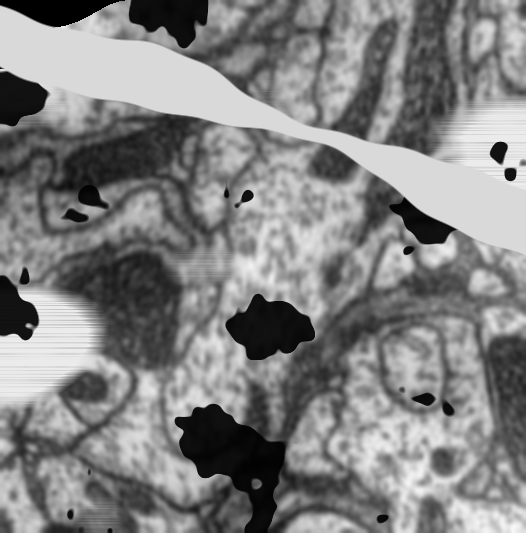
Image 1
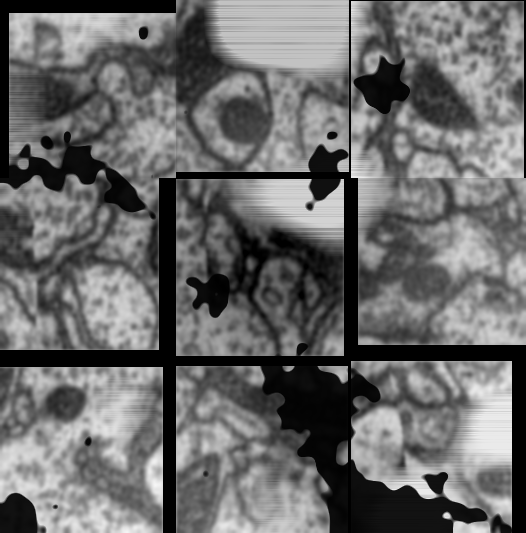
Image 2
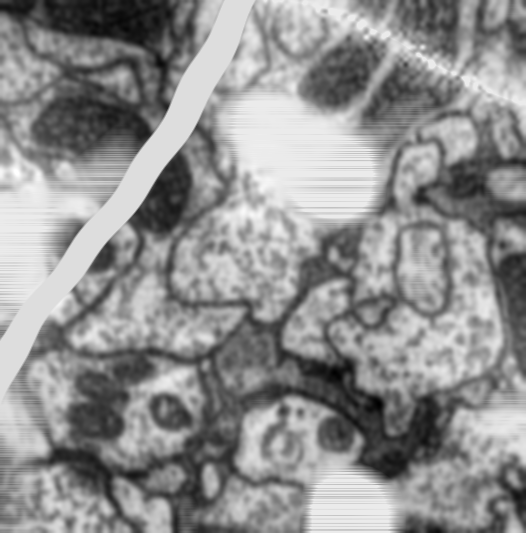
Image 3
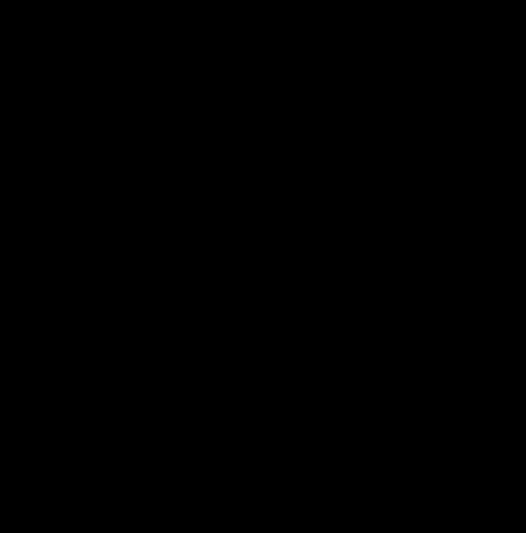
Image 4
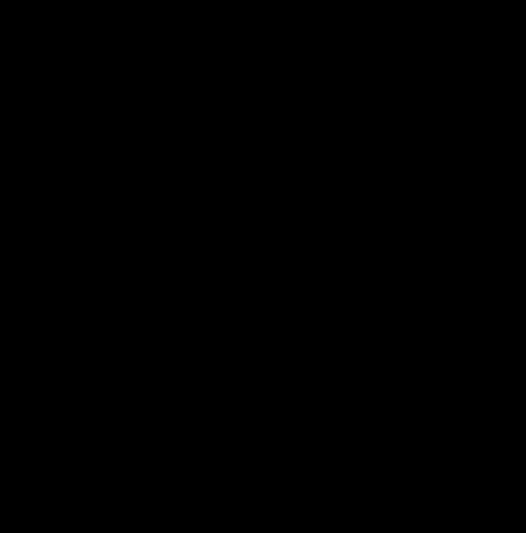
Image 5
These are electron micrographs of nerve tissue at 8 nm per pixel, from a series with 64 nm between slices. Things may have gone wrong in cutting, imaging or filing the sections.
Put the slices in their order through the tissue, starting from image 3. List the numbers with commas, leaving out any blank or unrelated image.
3, 1, 2

